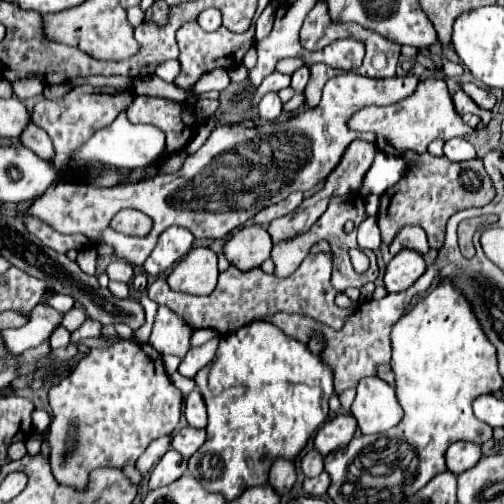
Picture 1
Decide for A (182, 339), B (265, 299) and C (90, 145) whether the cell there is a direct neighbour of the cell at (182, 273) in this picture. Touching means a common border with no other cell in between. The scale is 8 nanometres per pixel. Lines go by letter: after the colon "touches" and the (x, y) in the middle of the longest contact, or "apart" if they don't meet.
A: apart
B: touches (190, 293)
C: apart

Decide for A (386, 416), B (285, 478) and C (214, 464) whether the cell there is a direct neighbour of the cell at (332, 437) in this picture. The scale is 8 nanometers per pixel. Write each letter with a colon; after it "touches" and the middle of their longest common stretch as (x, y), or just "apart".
A: touches (355, 418)
B: apart
C: touches (320, 425)

